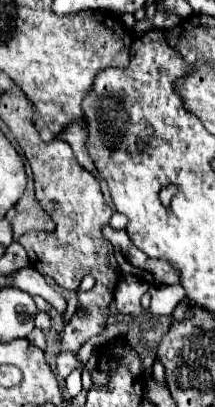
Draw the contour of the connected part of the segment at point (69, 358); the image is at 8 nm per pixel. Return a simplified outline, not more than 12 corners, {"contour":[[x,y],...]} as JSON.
{"contour":[[72,353],[57,357],[57,374],[66,379],[73,370],[86,369],[86,363],[78,361]]}

